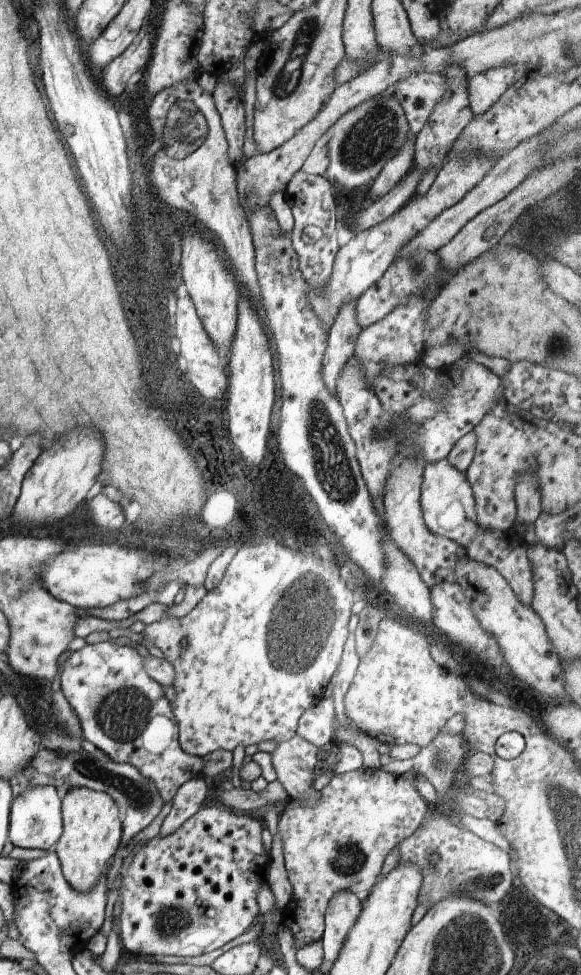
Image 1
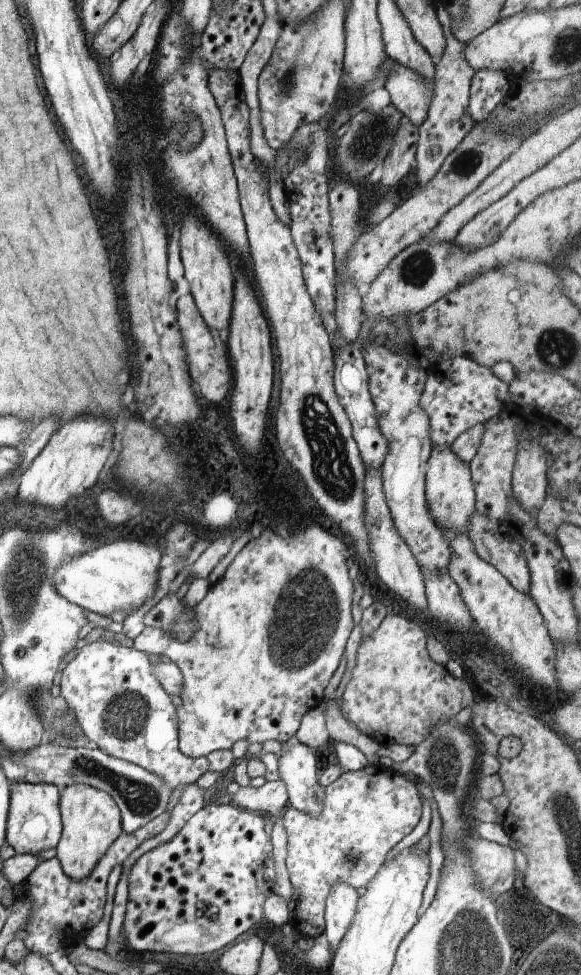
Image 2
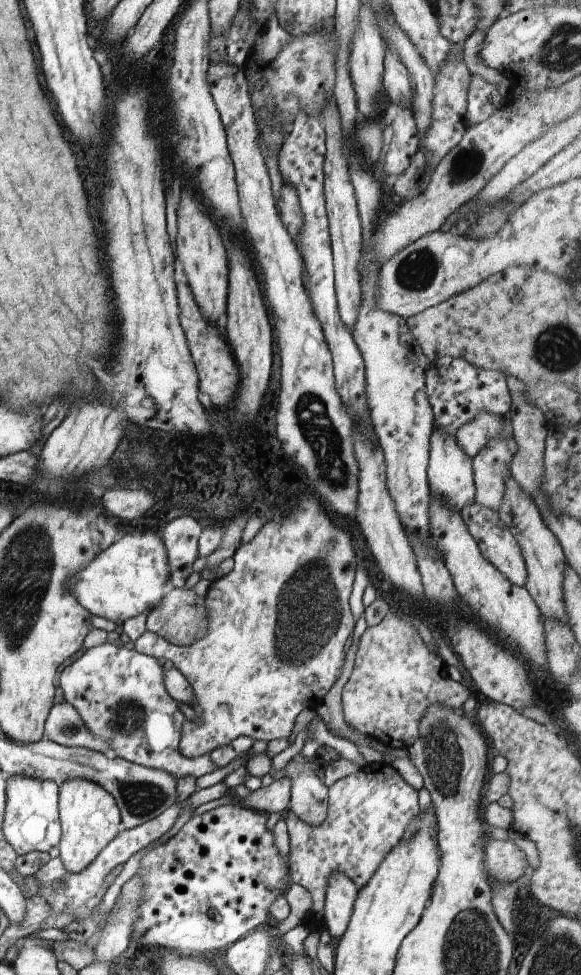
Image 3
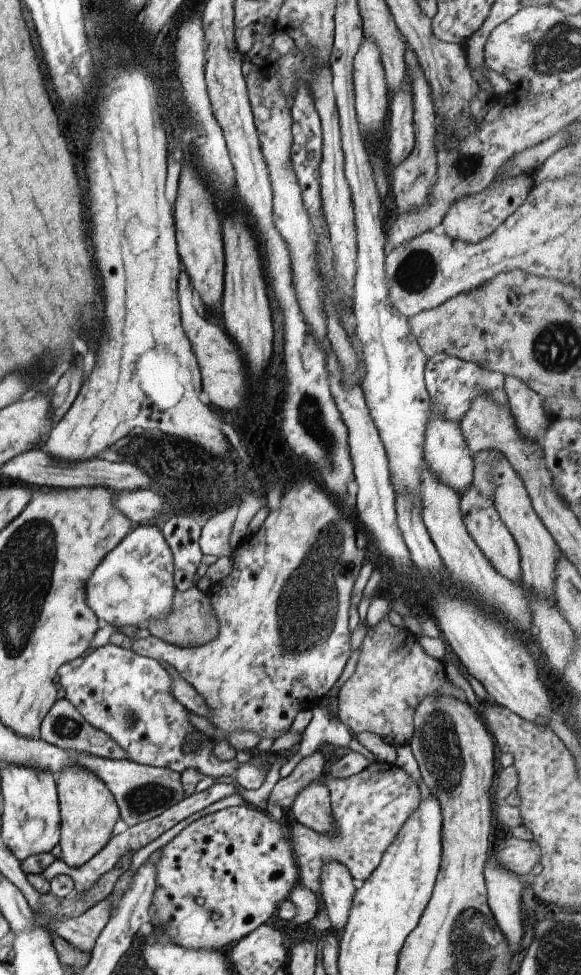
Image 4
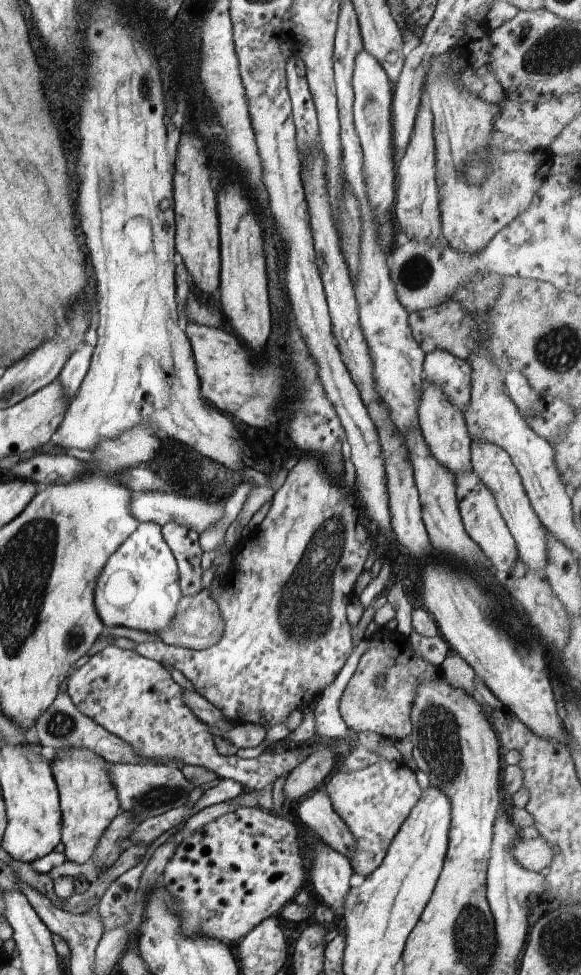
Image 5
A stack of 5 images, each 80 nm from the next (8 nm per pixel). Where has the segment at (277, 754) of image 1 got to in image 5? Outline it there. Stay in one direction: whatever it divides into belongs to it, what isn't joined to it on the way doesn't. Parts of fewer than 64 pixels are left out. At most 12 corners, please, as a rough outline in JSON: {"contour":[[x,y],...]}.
{"contour":[[324,792],[294,811],[302,827],[333,850],[354,850],[354,836]]}

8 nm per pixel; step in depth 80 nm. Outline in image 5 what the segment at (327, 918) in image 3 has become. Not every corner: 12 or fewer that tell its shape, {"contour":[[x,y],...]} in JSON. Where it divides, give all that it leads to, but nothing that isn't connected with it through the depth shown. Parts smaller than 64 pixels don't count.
{"contour":[[325,843],[310,878],[322,903],[344,914],[352,866]]}

